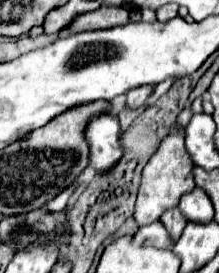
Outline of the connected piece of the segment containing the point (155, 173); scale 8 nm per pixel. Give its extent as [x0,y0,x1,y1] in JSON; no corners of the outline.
[133,127,195,227]

